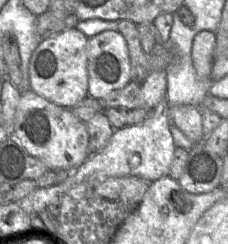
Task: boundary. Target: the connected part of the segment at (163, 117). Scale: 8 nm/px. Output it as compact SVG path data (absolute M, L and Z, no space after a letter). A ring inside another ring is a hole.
M164 98L150 116L140 124L133 124L114 130L107 146L90 155L77 169L72 170L65 181L47 188L37 188L31 194L21 199L18 204L27 214L34 216L47 208L55 197L62 197L72 187L92 179L106 179L109 177L137 176L154 182L163 176L169 176L176 146L170 131L170 104Z

